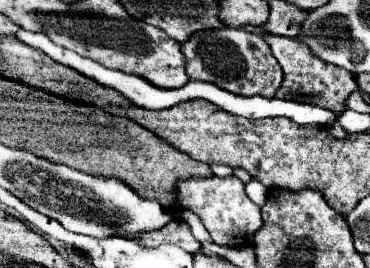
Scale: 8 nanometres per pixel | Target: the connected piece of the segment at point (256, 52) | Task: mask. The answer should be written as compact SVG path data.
M221 28L221 30L203 30L193 34L181 50L187 58L187 74L193 80L211 82L227 92L239 96L255 96L261 94L265 98L273 98L277 88L283 82L283 72L277 60L267 46L267 42L243 28Z

